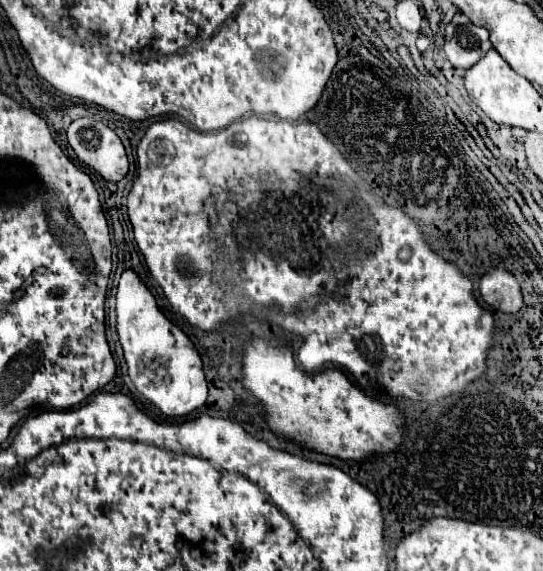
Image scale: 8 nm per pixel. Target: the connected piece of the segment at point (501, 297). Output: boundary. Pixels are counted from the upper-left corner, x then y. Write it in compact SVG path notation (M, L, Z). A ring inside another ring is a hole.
M494 266L494 270L482 274L480 296L494 310L506 314L516 314L524 304L516 278L508 270L502 270L502 266Z

